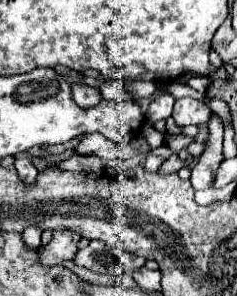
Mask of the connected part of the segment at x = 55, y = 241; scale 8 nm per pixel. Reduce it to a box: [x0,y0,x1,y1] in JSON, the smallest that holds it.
[38,233,80,267]

